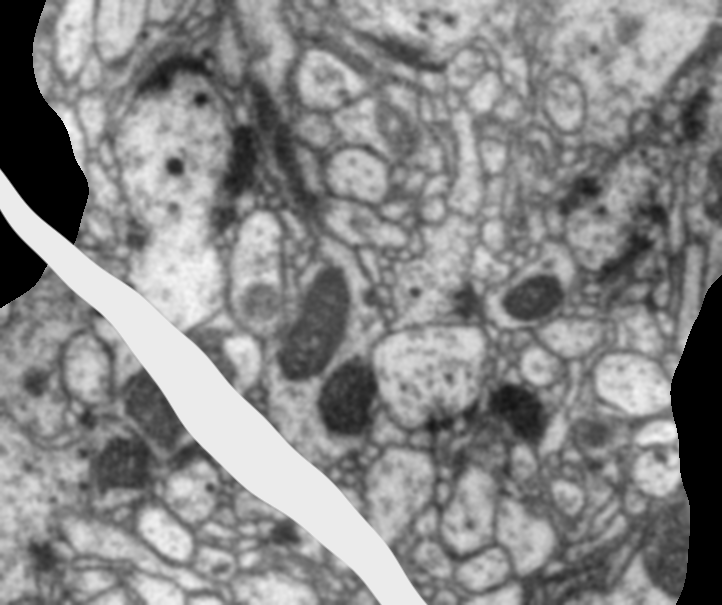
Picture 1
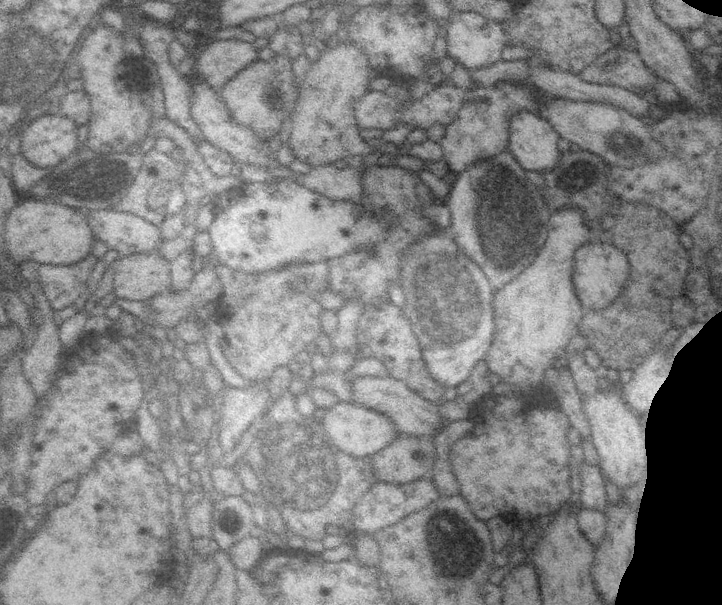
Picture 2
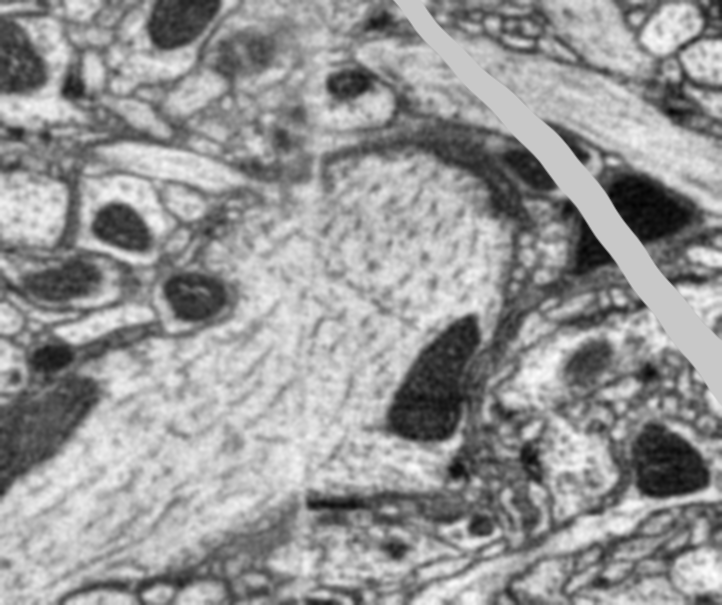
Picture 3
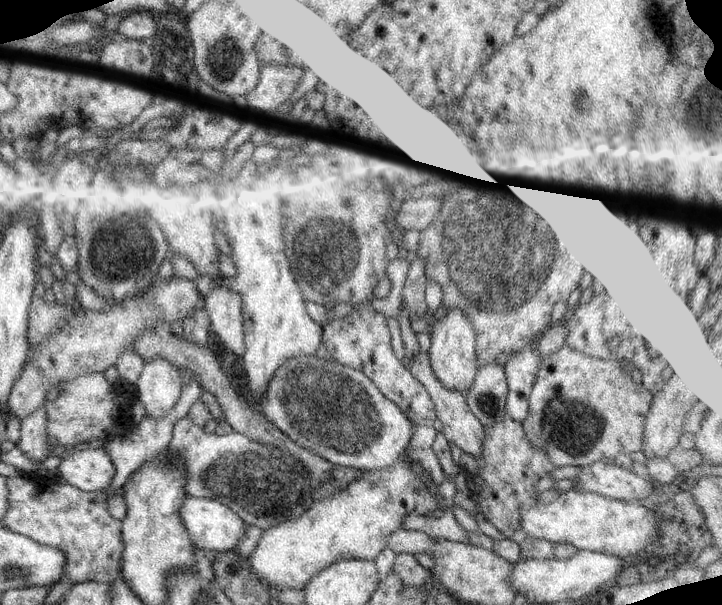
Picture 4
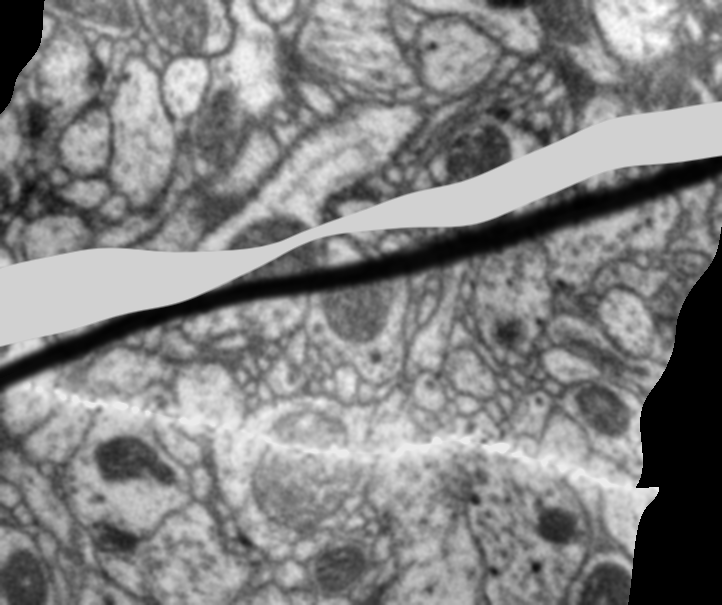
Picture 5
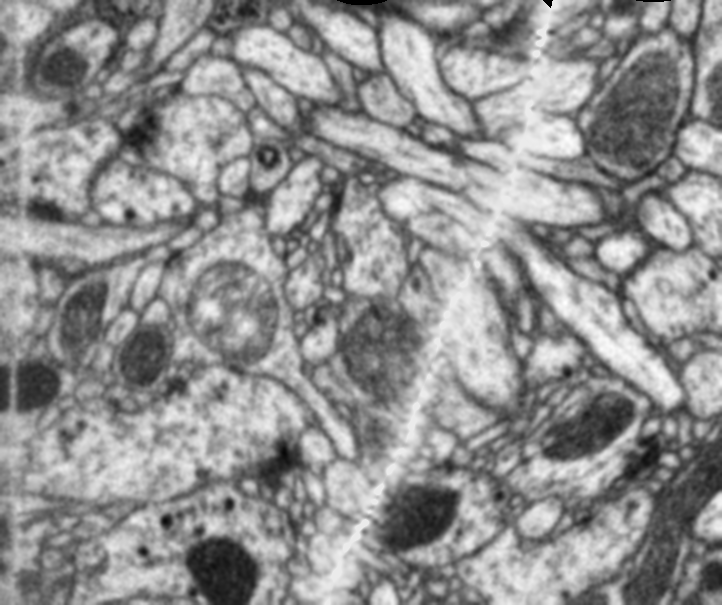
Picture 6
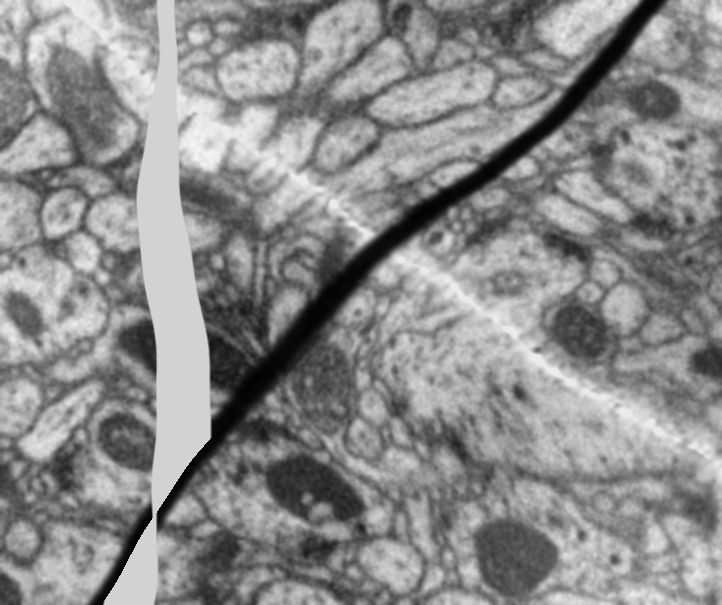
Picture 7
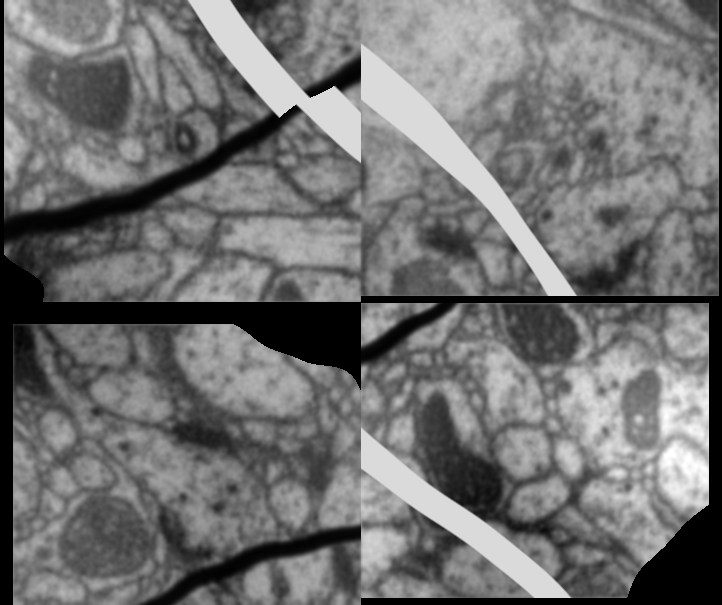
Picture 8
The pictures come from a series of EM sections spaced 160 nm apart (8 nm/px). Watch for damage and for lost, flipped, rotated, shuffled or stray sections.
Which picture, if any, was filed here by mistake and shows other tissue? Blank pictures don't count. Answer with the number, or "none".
3

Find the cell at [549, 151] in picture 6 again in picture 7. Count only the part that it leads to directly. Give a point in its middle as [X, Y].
[199, 148]

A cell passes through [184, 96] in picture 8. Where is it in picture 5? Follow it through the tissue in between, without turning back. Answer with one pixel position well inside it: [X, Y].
[188, 451]

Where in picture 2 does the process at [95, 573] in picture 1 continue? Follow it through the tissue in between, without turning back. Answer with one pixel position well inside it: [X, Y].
[618, 66]

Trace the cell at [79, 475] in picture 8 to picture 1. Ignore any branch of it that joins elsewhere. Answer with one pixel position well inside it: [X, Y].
[567, 338]

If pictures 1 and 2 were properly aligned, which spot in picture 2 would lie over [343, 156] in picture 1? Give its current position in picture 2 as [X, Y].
[359, 451]

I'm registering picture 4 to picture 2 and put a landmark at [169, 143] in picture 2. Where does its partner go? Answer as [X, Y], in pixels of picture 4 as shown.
[146, 137]

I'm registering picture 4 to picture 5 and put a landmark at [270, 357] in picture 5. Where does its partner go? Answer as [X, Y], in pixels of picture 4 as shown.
[404, 321]

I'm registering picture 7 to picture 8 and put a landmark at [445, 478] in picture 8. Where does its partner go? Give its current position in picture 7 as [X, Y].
[200, 180]

